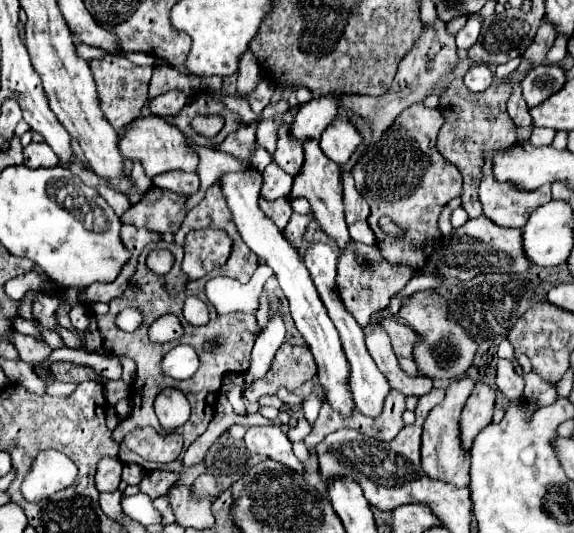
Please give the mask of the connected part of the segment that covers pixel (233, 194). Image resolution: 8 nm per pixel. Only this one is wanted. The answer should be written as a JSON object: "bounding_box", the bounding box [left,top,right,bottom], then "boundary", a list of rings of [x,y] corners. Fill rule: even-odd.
{"bounding_box":[220,169,356,417],"boundary":[[[252,169],[240,171],[240,173],[226,173],[226,175],[220,177],[220,183],[222,183],[224,197],[228,201],[228,207],[232,211],[234,223],[236,223],[238,233],[242,235],[244,243],[274,269],[274,275],[276,275],[276,279],[280,283],[280,289],[284,291],[284,295],[286,295],[286,299],[290,303],[292,319],[294,319],[298,331],[306,339],[306,343],[308,343],[308,347],[310,347],[310,351],[312,351],[312,355],[316,359],[318,381],[320,381],[320,387],[322,387],[322,391],[326,395],[326,401],[330,403],[330,407],[334,411],[340,411],[346,417],[352,415],[356,403],[354,403],[350,387],[348,387],[348,359],[344,355],[338,331],[336,331],[334,323],[330,321],[330,317],[326,313],[326,307],[320,301],[318,291],[316,291],[316,287],[314,287],[314,283],[310,279],[310,273],[304,267],[302,259],[290,247],[290,243],[282,237],[280,229],[272,223],[272,219],[268,219],[258,207],[262,175],[258,171],[252,171]]]}

